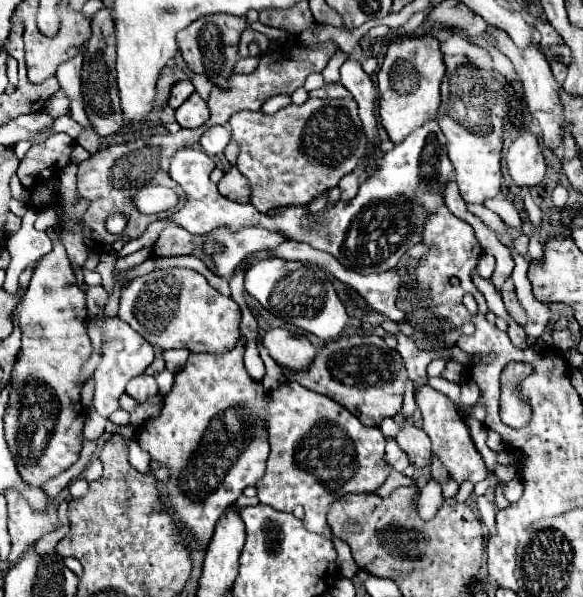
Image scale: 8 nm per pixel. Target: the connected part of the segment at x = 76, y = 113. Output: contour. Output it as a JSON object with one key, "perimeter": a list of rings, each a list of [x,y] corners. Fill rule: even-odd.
{"perimeter":[[[84,48],[78,50],[78,54],[74,58],[70,58],[68,62],[60,64],[56,78],[60,82],[60,88],[64,90],[64,94],[70,100],[70,114],[72,118],[82,124],[82,126],[90,126],[88,118],[84,116],[84,104],[82,104],[82,92],[80,92],[80,70],[82,70],[82,54]]]}

